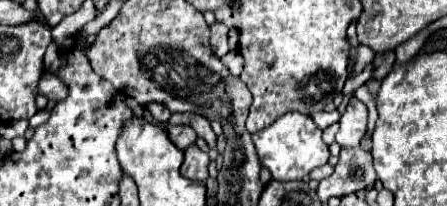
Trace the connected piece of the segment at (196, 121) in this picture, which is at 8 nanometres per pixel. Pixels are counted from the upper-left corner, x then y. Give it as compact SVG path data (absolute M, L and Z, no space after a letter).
M193 112L171 114L169 124L189 124L189 126L197 132L197 136L201 136L211 148L215 148L215 140L217 140L217 136L213 134L213 130L211 130L211 126L209 126L209 120L203 118L201 114L193 114Z

